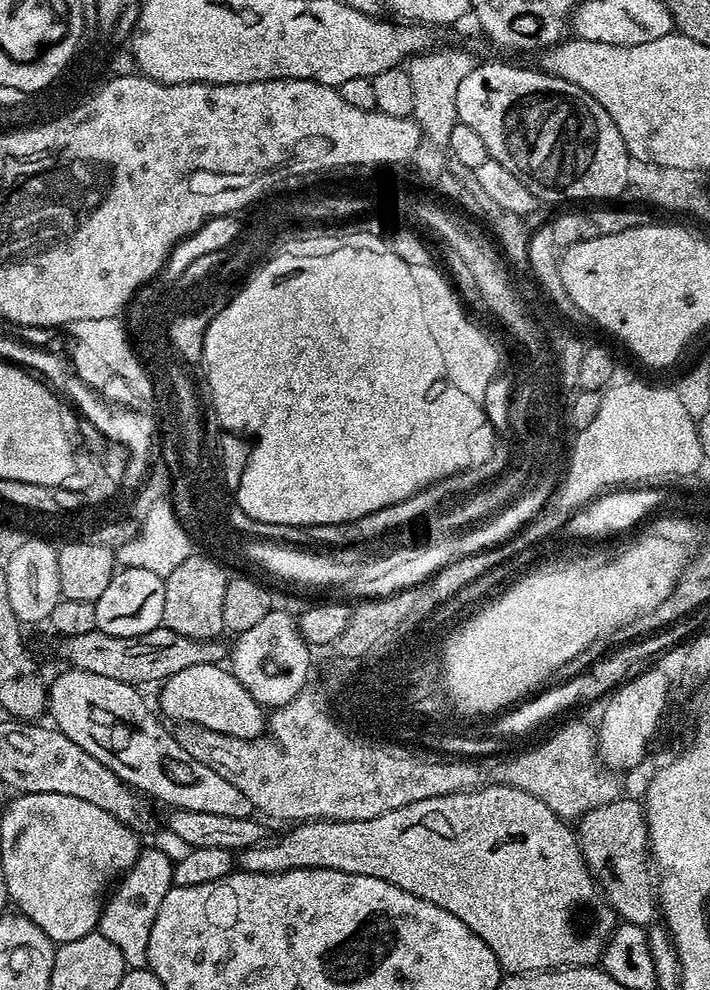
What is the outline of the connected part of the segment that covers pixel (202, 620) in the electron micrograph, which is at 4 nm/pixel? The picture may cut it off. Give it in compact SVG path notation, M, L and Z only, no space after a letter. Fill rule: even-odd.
M190 555L164 581L166 610L163 627L190 639L215 640L225 631L222 600L226 598L230 576L229 573L224 573L224 568L220 565L223 563L219 559L208 556Z

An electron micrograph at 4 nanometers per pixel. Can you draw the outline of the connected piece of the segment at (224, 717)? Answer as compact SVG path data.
M220 664L189 666L165 680L160 689L159 711L169 721L172 719L186 724L201 724L224 736L243 740L257 741L265 735L265 709L227 667Z

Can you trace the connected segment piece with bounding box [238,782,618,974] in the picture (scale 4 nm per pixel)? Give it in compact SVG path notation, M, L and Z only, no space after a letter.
M485 783L475 790L466 792L451 792L438 798L422 798L422 802L410 802L410 806L402 806L398 810L390 810L390 814L378 814L378 818L369 820L309 820L297 823L288 833L284 840L277 844L265 842L245 848L239 853L238 864L245 872L257 872L258 874L274 874L275 872L289 872L299 868L329 868L330 870L342 870L346 874L362 874L370 878L382 878L382 882L390 882L418 898L426 898L426 902L434 902L434 906L442 906L454 918L458 918L471 932L495 954L496 961L501 969L508 974L523 974L526 972L546 972L558 968L591 968L599 961L608 939L612 937L612 930L618 920L607 899L596 882L595 876L586 866L580 844L576 841L575 831L567 828L565 821L546 806L534 794L526 790L518 790L509 784Z

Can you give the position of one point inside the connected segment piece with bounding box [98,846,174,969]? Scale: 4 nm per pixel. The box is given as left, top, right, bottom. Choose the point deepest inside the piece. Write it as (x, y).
(128, 915)

